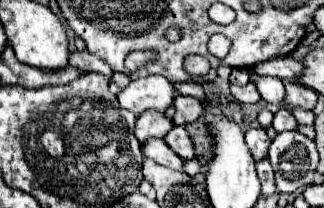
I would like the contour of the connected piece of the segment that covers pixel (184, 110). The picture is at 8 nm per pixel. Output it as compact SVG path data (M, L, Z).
M178 94L174 108L176 108L174 124L190 124L190 122L198 120L198 116L202 114L202 102L198 98L192 98L192 96Z

